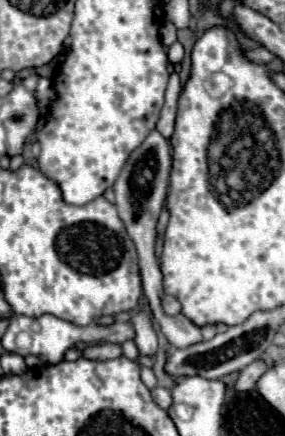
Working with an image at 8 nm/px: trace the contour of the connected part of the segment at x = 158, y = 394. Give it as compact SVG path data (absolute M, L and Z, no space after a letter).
M155 386L153 390L151 390L151 396L153 396L153 400L163 408L163 410L167 410L171 404L173 404L173 398L171 398L171 392L167 390L167 388L161 388L161 386Z

